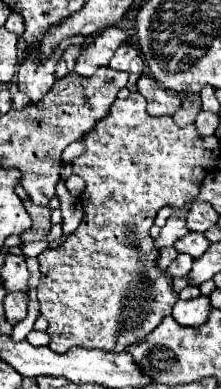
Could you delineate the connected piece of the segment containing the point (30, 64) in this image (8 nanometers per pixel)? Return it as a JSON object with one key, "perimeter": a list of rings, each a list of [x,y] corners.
{"perimeter":[[[71,37],[67,41],[63,41],[59,45],[59,49],[55,49],[53,57],[43,61],[43,63],[37,63],[35,57],[29,53],[25,57],[25,61],[21,63],[19,71],[17,71],[17,89],[31,97],[31,103],[39,103],[39,99],[43,99],[43,95],[47,93],[47,89],[51,89],[51,85],[55,83],[55,65],[59,61],[59,57],[63,55],[63,49],[67,49],[69,45],[77,43],[81,45],[85,39],[83,37]]]}

